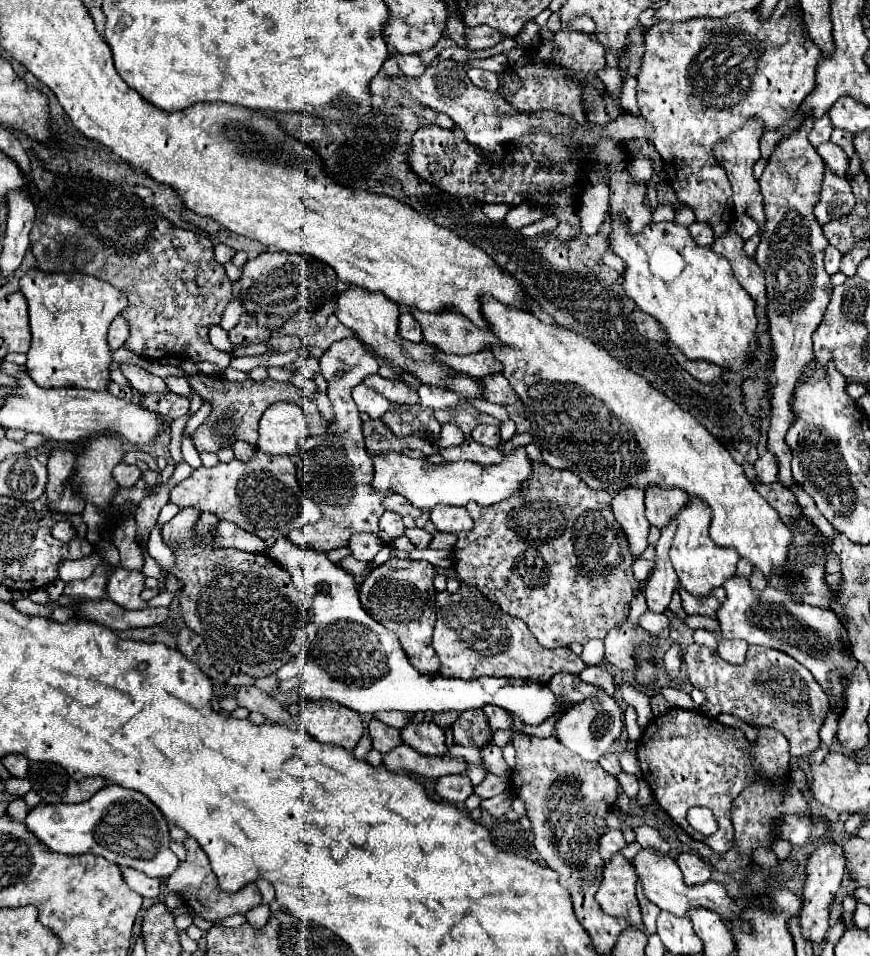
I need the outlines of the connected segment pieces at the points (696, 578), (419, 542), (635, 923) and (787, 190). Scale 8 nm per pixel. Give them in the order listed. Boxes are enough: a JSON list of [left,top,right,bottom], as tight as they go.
[[671,499,739,597],[405,527,431,549],[595,853,643,929],[755,119,831,489]]

